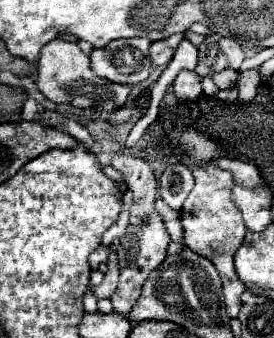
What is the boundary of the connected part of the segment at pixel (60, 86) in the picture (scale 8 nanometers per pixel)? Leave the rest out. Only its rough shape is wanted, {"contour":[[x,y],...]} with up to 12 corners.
{"contour":[[55,38],[39,54],[37,86],[57,104],[127,102],[131,86],[91,70],[75,42]]}

